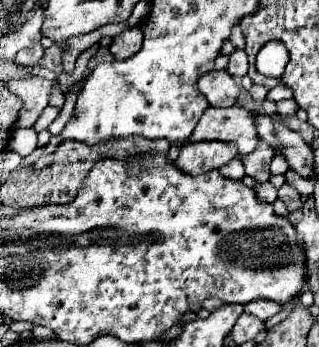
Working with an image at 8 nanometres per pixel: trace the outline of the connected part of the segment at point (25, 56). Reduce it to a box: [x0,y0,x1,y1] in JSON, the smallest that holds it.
[16,44,44,66]

